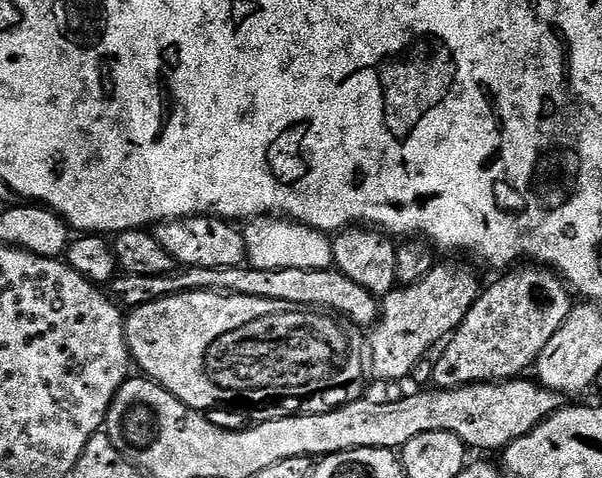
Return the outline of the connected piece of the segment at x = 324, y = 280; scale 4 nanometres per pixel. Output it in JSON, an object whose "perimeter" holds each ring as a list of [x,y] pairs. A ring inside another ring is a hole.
{"perimeter":[[[249,265],[232,268],[200,268],[187,266],[175,268],[164,276],[140,276],[139,274],[119,273],[109,283],[109,293],[122,308],[133,308],[152,304],[161,298],[170,298],[174,294],[187,294],[189,290],[207,290],[213,294],[239,294],[256,296],[264,300],[280,300],[297,306],[313,306],[319,310],[333,312],[349,320],[359,328],[373,327],[380,313],[380,302],[354,280],[348,280],[336,268],[328,270],[305,270],[304,268],[284,268],[283,270],[255,270]]]}

